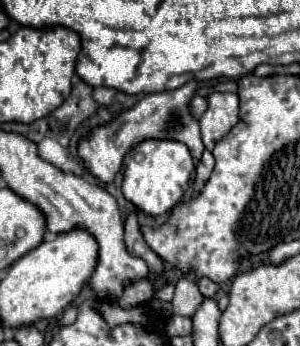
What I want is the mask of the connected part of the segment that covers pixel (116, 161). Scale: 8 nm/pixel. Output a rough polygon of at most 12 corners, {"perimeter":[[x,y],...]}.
{"perimeter":[[197,83],[145,95],[79,139],[77,153],[113,183],[127,151],[179,141],[201,159],[189,111]]}

